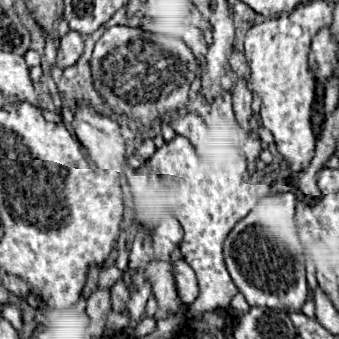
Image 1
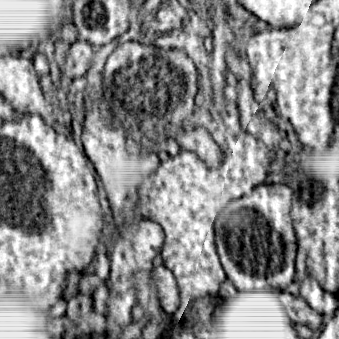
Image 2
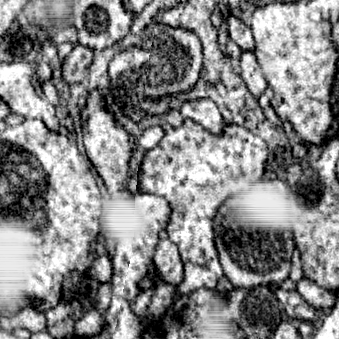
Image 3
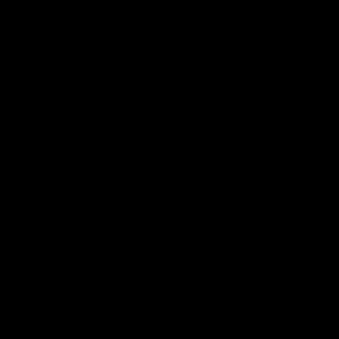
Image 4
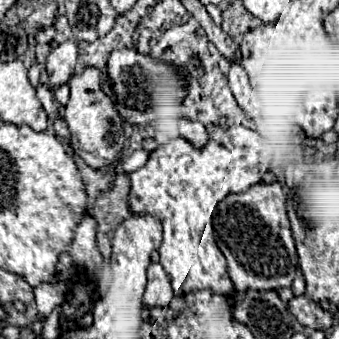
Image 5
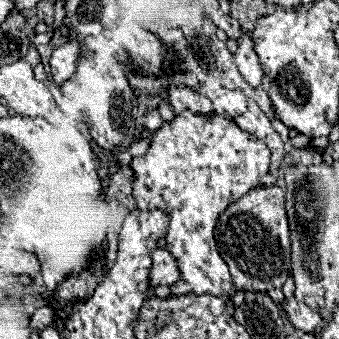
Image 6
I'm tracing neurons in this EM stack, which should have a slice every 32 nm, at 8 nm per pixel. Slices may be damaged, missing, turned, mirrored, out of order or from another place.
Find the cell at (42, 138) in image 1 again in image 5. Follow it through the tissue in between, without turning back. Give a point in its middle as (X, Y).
(17, 181)

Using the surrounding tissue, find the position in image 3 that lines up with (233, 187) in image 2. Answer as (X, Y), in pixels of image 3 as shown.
(231, 184)

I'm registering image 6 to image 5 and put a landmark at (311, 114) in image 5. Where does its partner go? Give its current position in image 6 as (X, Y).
(311, 121)

